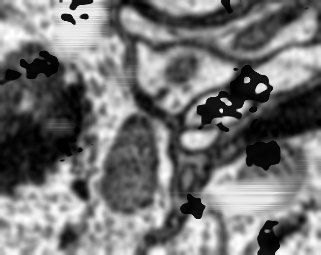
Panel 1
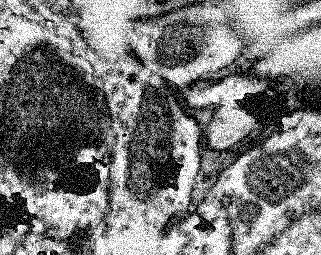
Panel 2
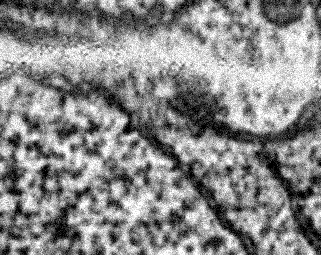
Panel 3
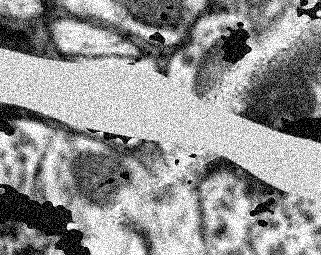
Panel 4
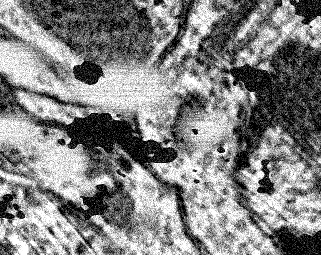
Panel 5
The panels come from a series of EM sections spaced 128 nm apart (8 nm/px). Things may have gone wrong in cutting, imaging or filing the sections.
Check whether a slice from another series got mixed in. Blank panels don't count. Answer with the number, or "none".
3

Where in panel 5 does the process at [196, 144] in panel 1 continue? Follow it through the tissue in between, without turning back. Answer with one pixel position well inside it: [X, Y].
[48, 111]

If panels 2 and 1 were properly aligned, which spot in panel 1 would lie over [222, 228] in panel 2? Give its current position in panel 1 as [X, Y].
[208, 227]

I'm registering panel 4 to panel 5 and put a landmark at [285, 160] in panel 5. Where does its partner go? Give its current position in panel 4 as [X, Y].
[246, 187]

